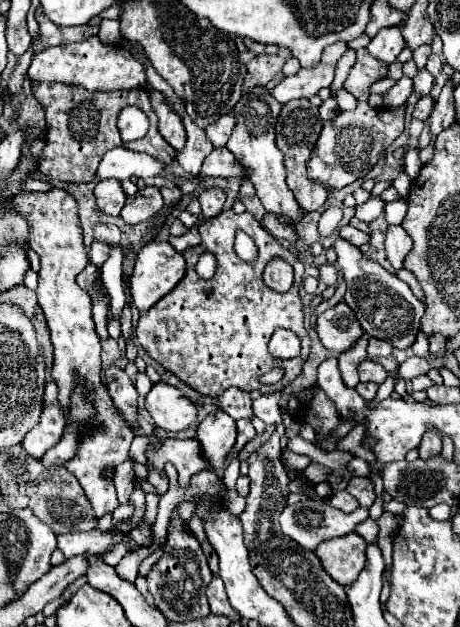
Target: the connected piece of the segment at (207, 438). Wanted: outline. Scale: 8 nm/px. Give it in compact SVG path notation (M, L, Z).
M216 410L198 424L198 440L210 466L216 470L224 468L224 458L236 442L236 422L222 410Z

